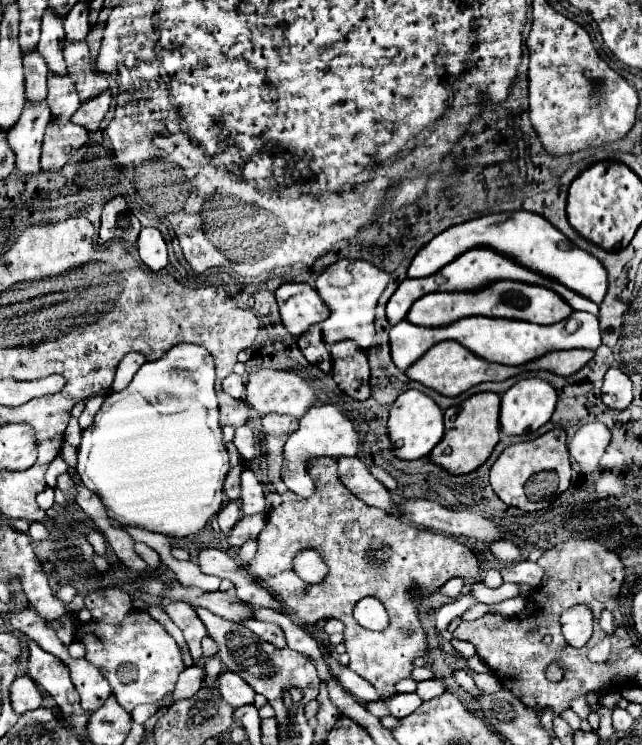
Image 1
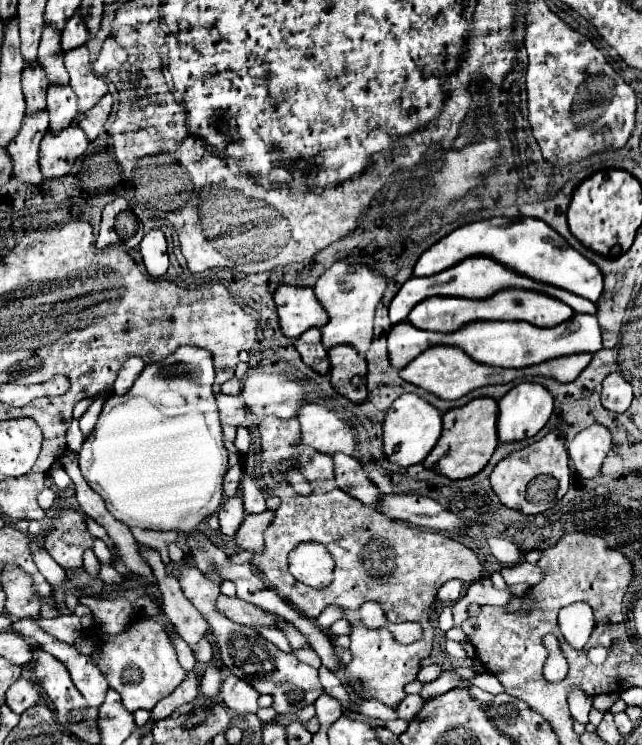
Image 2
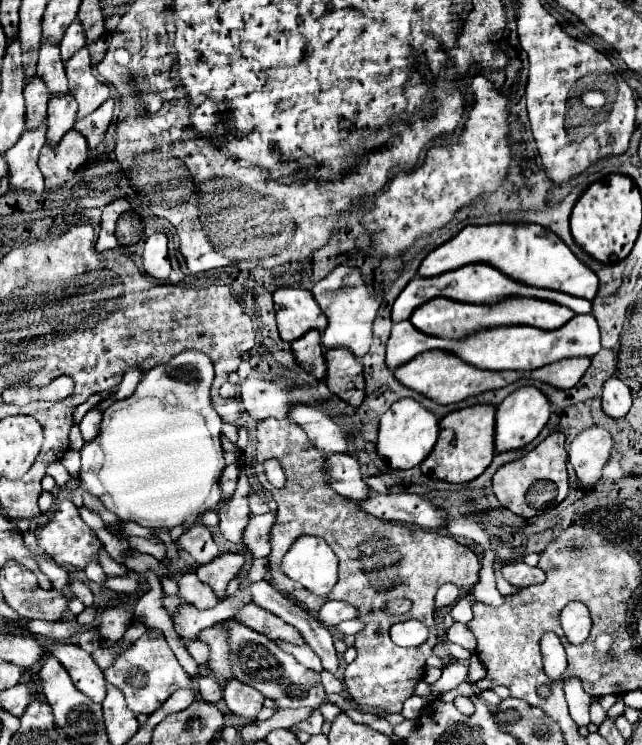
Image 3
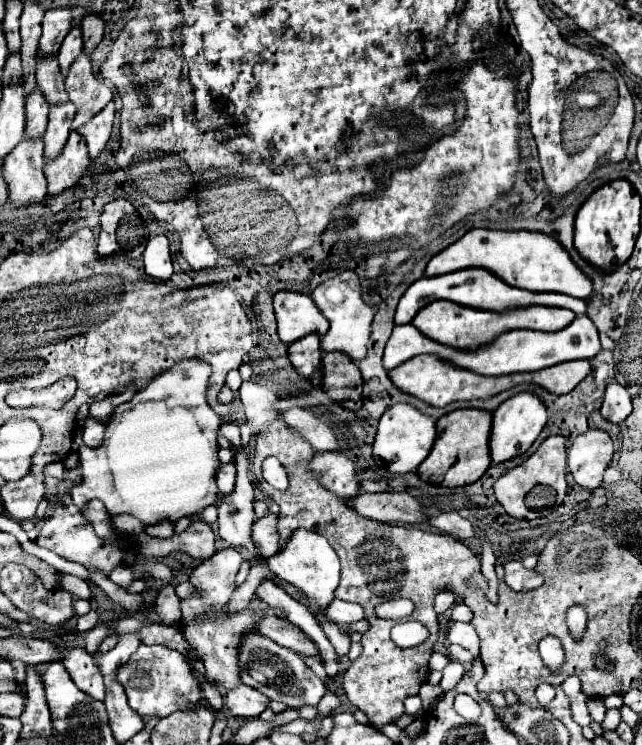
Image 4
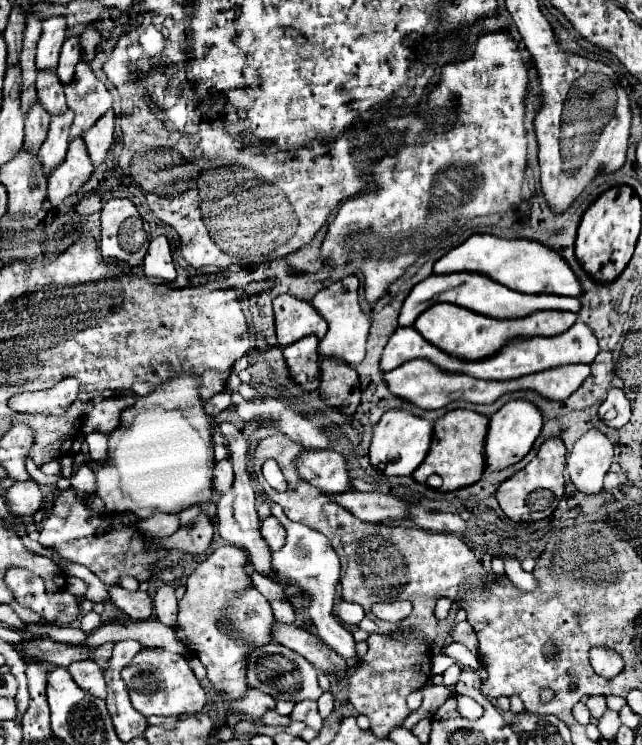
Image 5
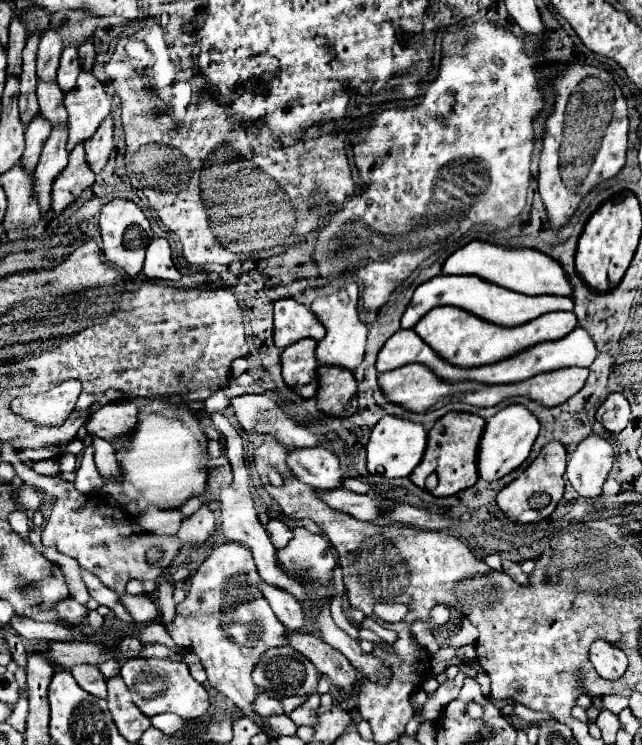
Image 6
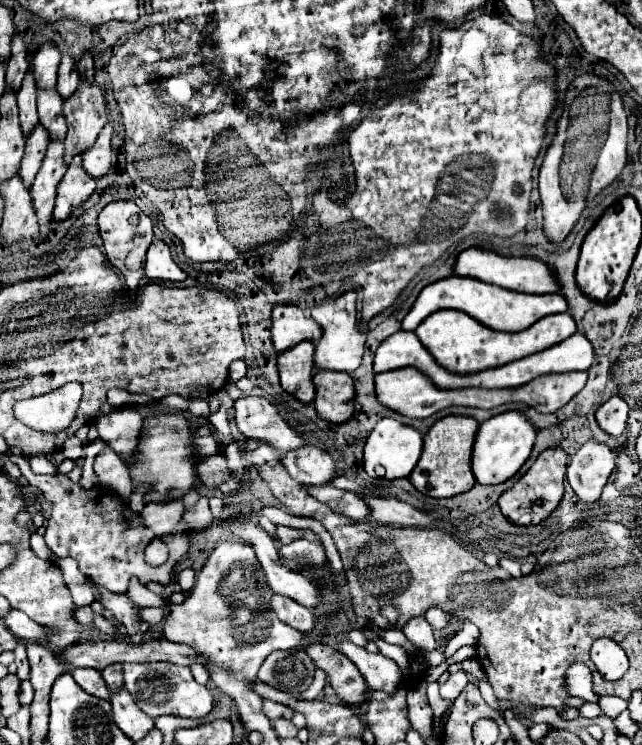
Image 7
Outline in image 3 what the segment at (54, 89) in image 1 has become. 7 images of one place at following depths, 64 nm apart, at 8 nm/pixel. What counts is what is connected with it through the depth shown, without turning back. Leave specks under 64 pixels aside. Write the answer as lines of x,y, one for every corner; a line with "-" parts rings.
70,94
52,96
48,102
48,142
58,144
60,138
72,128
76,122
76,104

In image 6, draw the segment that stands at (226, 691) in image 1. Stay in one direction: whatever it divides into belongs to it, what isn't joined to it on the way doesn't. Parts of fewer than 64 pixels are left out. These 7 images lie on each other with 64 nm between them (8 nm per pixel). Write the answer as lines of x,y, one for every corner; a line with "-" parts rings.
258,692
254,702
252,702
252,710
254,714
266,718
266,716
274,716
274,714
282,714
282,704
278,698
272,698
264,692

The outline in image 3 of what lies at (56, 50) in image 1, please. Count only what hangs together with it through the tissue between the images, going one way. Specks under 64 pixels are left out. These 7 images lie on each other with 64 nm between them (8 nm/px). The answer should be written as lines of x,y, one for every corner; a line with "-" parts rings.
42,42
40,58
38,58
38,76
46,82
50,94
66,94
66,72
64,62
60,58
60,46
52,42

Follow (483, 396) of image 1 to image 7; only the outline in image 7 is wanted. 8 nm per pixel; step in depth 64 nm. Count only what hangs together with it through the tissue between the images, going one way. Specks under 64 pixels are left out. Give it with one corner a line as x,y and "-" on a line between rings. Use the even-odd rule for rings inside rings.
450,414
438,420
424,436
422,456
416,468
412,470
412,474
408,476
414,488
432,498
450,498
470,490
476,484
476,478
472,474
472,446
474,446
478,428
480,428
480,422
470,416
-
426,484
432,484
432,488
428,490

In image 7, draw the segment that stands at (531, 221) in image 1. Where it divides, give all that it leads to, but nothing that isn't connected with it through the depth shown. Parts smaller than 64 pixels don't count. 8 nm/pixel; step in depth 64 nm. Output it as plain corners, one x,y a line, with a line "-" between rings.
468,248
456,256
454,262
454,274
458,276
470,276
478,278
488,284
498,284
500,288
510,288
514,292
526,292
526,294
554,294
560,292
558,278
554,276
552,268
546,266
546,262
530,256
502,256
492,250
484,248

